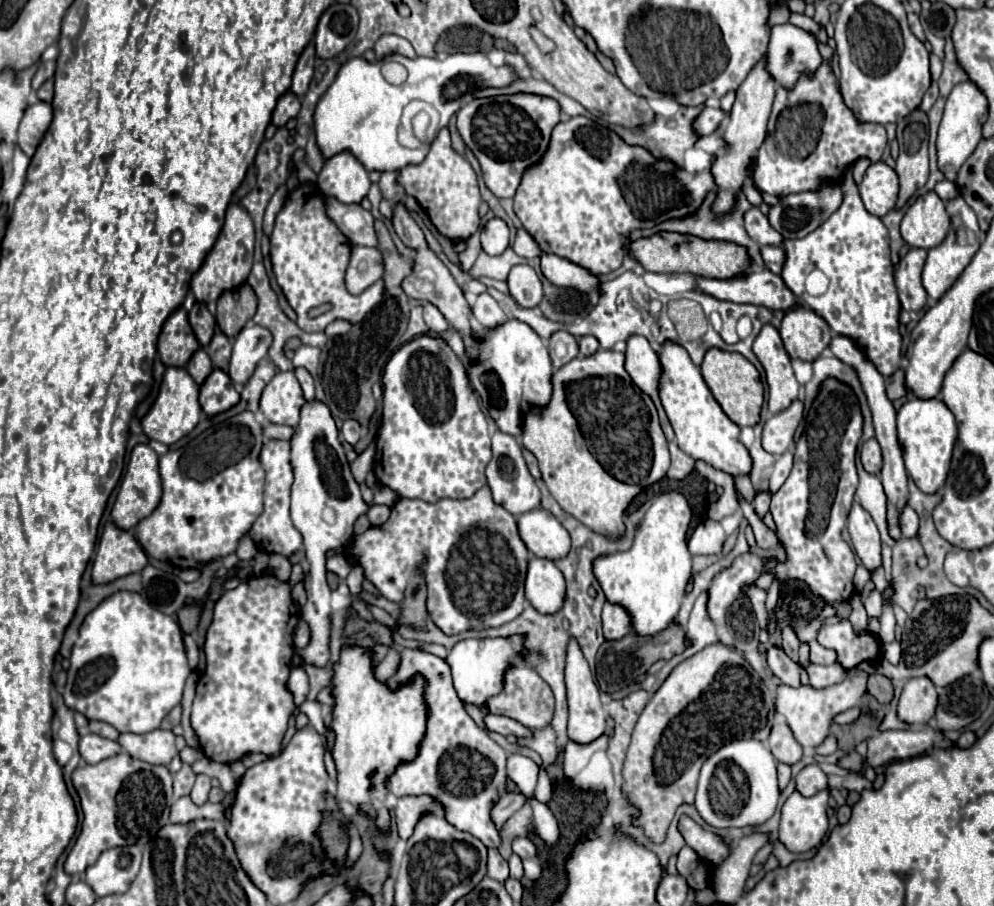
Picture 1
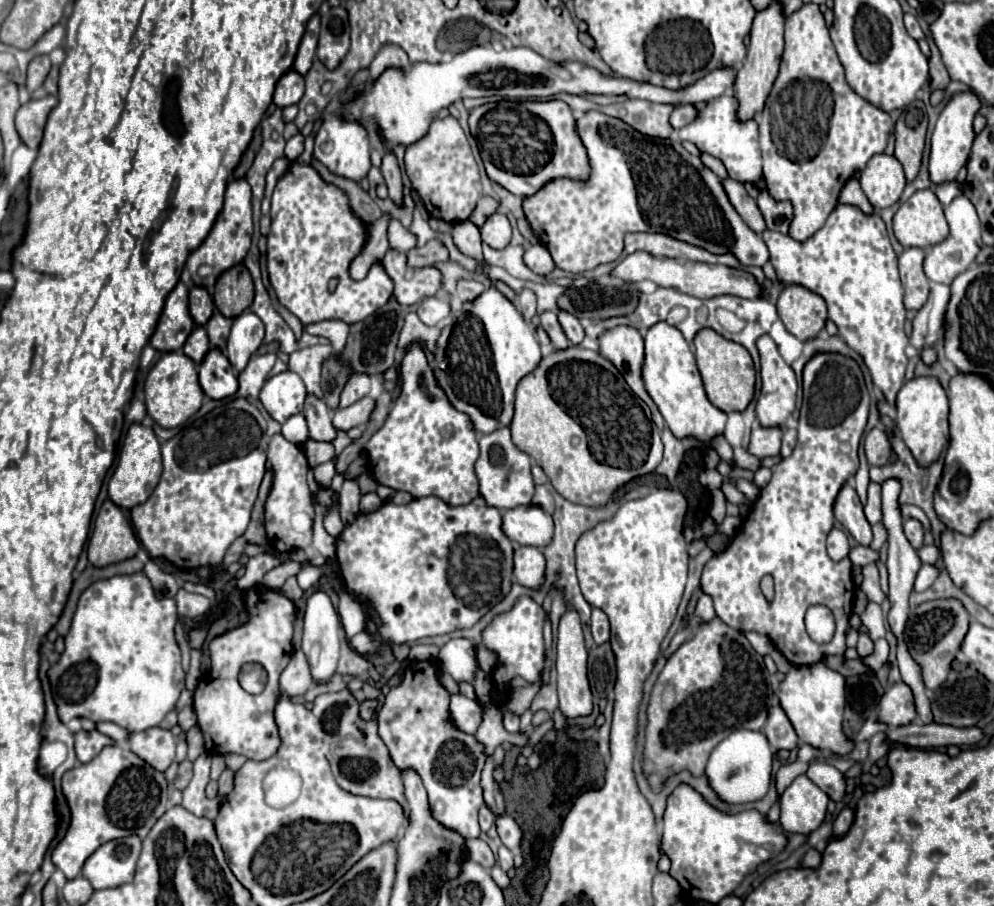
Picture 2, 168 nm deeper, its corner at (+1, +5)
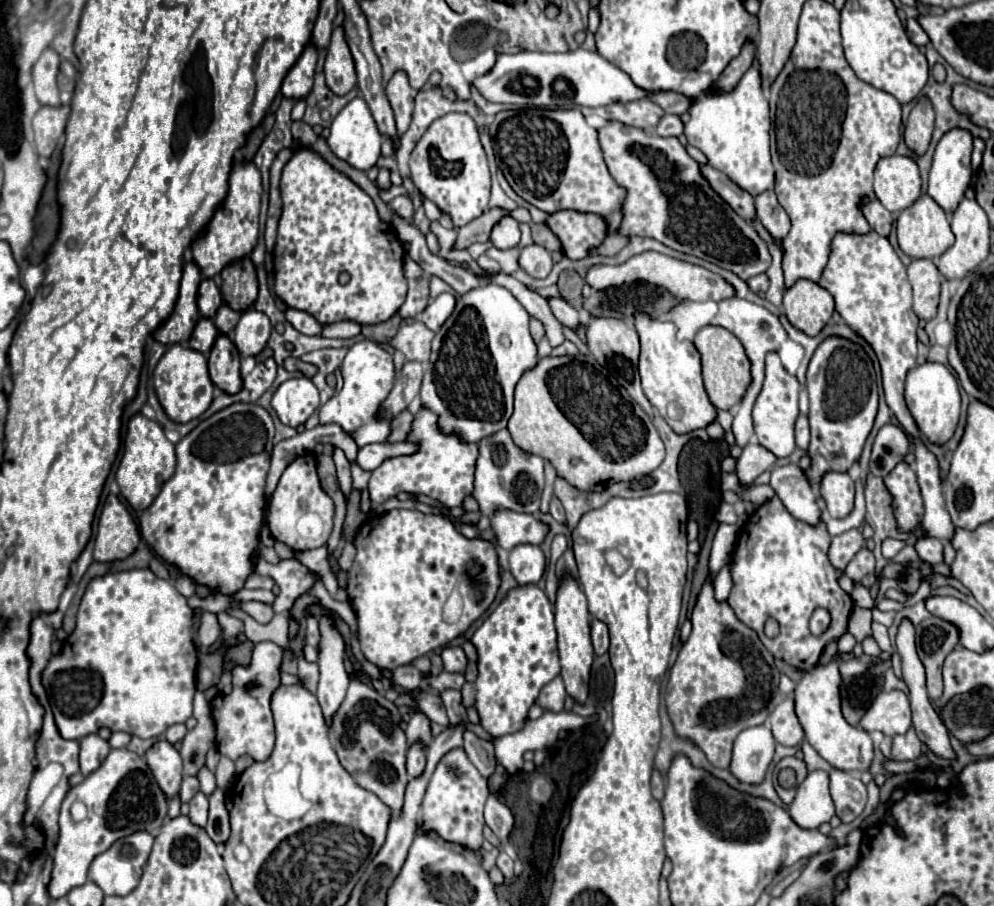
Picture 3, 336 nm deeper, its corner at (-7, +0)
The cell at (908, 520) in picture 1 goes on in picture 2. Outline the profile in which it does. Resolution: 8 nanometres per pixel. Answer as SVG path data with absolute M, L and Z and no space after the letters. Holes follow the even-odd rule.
M906 520L904 522L904 534L908 538L908 542L918 550L922 546L922 540L924 540L924 530L922 530L922 524L918 520Z

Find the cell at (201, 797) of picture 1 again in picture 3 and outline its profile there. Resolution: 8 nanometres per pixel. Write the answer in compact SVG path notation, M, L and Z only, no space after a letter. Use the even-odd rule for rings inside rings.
M198 791L198 793L192 797L188 817L190 817L192 823L196 823L196 825L200 825L200 827L206 825L206 821L208 821L208 797L206 797L202 791Z

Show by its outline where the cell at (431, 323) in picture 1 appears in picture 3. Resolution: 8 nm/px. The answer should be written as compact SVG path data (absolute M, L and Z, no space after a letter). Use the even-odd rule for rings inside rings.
M442 293L442 295L438 295L434 301L430 301L430 305L418 315L418 319L420 319L428 329L438 331L438 329L446 323L446 319L452 315L454 307L456 307L454 295Z

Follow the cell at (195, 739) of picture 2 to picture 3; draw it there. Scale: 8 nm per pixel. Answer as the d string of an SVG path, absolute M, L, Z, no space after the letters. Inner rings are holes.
M202 767L200 771L198 771L198 781L200 781L200 791L202 793L206 793L206 795L210 795L212 791L214 791L214 787L216 787L216 777L214 777L214 773L212 771L208 771L208 767Z

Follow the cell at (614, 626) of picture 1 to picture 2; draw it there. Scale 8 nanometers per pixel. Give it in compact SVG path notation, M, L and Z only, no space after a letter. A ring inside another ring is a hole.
M594 608L594 610L592 610L590 632L592 632L592 638L594 638L594 642L596 642L598 646L600 646L600 644L604 644L604 642L608 642L608 638L610 638L610 624L608 624L608 616L606 616L602 610L598 610L598 608Z

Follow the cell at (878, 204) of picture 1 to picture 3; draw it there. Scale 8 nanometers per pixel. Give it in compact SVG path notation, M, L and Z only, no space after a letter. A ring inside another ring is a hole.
M884 157L874 169L874 195L892 213L908 209L920 197L920 173L912 157Z

